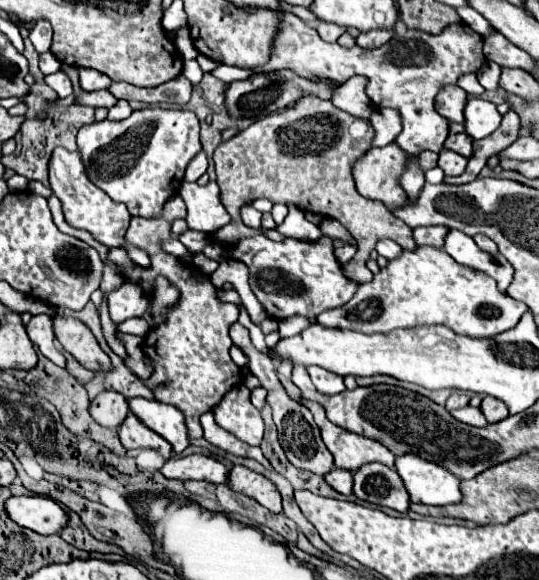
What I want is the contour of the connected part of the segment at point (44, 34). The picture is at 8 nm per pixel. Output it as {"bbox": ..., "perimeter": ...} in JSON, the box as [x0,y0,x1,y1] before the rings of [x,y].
{"bbox":[29,21,53,53],"perimeter":[[[37,21],[35,27],[33,27],[31,33],[29,33],[29,39],[33,41],[33,45],[35,45],[35,49],[37,49],[39,53],[49,51],[49,47],[51,47],[51,37],[53,37],[53,31],[51,31],[51,25],[49,25],[47,21]]]}

